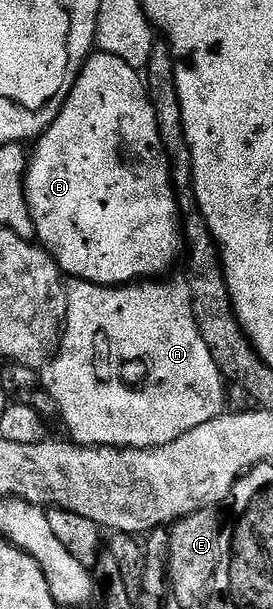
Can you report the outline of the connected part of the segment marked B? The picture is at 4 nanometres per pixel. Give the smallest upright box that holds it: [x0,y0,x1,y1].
[25,51,180,288]

